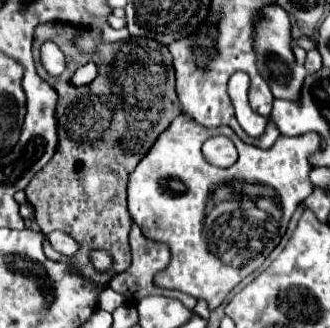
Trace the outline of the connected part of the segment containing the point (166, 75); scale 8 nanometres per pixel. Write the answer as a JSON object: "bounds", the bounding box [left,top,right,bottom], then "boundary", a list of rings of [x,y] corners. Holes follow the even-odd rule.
{"bounds":[26,21,180,285],"boundary":[[[50,21],[36,27],[34,35],[34,59],[40,59],[40,47],[44,41],[54,41],[62,53],[66,55],[66,69],[58,77],[50,77],[40,65],[38,73],[42,79],[46,79],[58,93],[58,105],[56,105],[56,117],[58,119],[58,149],[54,157],[32,177],[30,185],[26,187],[26,197],[30,205],[36,211],[36,223],[40,225],[40,231],[48,235],[50,231],[64,231],[70,237],[74,237],[80,243],[80,251],[74,257],[64,257],[62,253],[54,251],[50,241],[44,241],[44,253],[48,259],[58,263],[74,265],[76,271],[90,279],[94,285],[108,285],[110,279],[130,267],[130,245],[128,245],[128,233],[132,227],[130,213],[126,209],[126,185],[128,175],[136,169],[138,161],[152,149],[158,135],[180,115],[180,103],[174,91],[174,67],[172,67],[172,55],[168,47],[156,39],[150,37],[130,37],[116,43],[100,43],[94,53],[82,53],[76,47],[76,29],[70,23],[64,21]],[[84,61],[94,61],[98,65],[98,77],[84,87],[74,87],[70,83],[72,73],[84,65]],[[92,249],[106,249],[114,257],[114,267],[108,273],[98,273],[88,253]]]}

